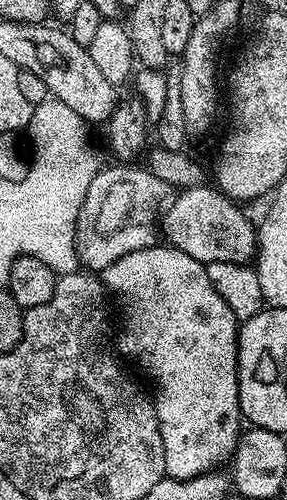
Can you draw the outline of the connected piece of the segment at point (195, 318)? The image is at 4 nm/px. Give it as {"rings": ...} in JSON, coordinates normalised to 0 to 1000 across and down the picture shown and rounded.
{"rings":[[[551,488],[516,492],[484,504],[443,504],[443,512],[415,512],[401,528],[387,528],[366,540],[348,542],[345,554],[376,594],[408,602],[408,612],[422,618],[422,662],[401,668],[401,700],[439,726],[467,724],[484,738],[505,740],[512,754],[533,762],[526,794],[533,814],[547,826],[547,846],[554,848],[554,872],[568,872],[568,920],[575,922],[575,944],[592,956],[652,960],[697,948],[725,948],[753,942],[767,924],[794,926],[815,910],[826,894],[829,874],[847,860],[847,838],[833,816],[833,768],[826,766],[826,664],[833,640],[791,616],[791,600],[749,584],[749,568],[721,560],[714,542],[718,526],[693,520],[666,520],[652,504],[624,504],[610,494],[585,488]]]}

